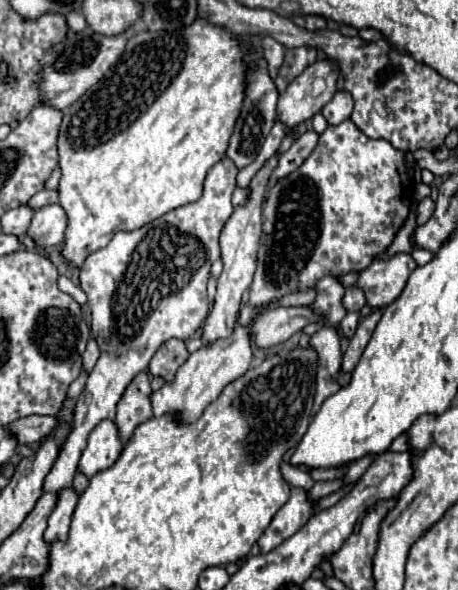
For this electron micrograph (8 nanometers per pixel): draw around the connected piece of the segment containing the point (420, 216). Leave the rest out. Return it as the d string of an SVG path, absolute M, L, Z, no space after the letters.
M427 197L427 199L421 199L419 203L417 203L417 223L419 225L423 225L423 223L427 223L427 219L433 215L433 211L435 211L435 203L431 201L431 197Z

